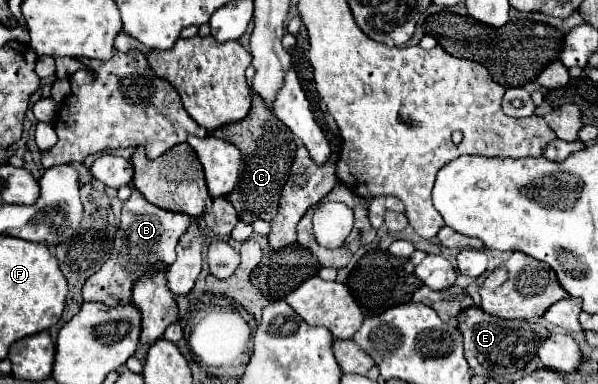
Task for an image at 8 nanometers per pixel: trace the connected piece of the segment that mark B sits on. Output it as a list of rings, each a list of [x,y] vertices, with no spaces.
[[[133,188],[127,202],[123,202],[121,212],[121,224],[115,234],[113,252],[111,258],[103,264],[99,272],[95,272],[83,288],[83,300],[97,300],[103,304],[125,304],[131,302],[131,288],[133,280],[141,276],[141,272],[147,272],[153,268],[157,260],[165,262],[167,266],[175,260],[175,246],[177,240],[185,234],[185,228],[189,226],[189,216],[181,212],[163,210],[151,202],[147,202],[139,190]]]

